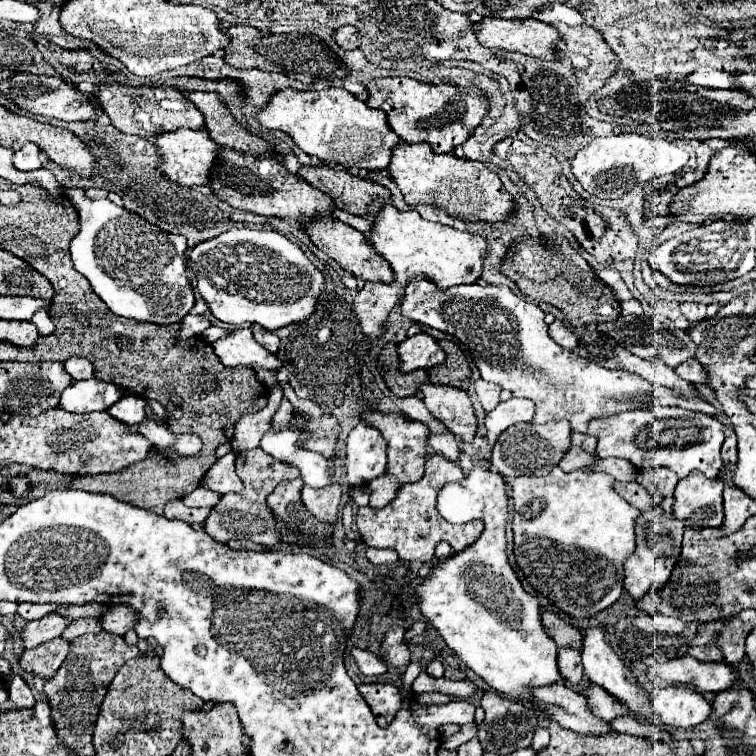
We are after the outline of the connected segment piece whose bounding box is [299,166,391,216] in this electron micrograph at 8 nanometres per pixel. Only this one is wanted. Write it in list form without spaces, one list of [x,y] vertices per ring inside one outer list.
[[[303,166],[299,176],[333,198],[337,208],[355,216],[365,216],[371,212],[371,206],[381,206],[391,200],[391,194],[381,184],[363,180],[339,168]]]

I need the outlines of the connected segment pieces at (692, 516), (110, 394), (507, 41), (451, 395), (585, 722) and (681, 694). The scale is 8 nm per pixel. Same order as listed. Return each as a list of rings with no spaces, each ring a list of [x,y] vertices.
[[[699,472],[689,474],[687,478],[679,480],[675,492],[673,492],[673,514],[675,518],[683,520],[689,528],[717,528],[723,524],[723,478],[707,478]]]
[[[97,378],[73,382],[63,390],[59,407],[68,412],[91,413],[109,410],[119,398],[123,390],[119,386],[111,386],[111,382],[103,382]]]
[[[483,18],[477,26],[477,38],[487,48],[503,48],[543,60],[555,60],[559,30],[539,20],[499,20]]]
[[[421,384],[421,392],[423,402],[437,420],[441,420],[463,442],[473,442],[477,436],[477,416],[467,392],[435,384]]]
[[[565,684],[537,688],[533,696],[547,708],[547,716],[559,722],[567,730],[573,730],[577,734],[595,734],[595,736],[613,732],[611,722],[595,716],[587,704],[587,698]]]
[[[667,686],[653,698],[653,708],[663,724],[675,728],[691,728],[711,714],[711,702],[689,686]]]

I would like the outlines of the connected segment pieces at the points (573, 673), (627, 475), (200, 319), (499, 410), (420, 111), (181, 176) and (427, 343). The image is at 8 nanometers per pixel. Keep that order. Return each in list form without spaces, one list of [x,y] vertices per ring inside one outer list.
[[[559,648],[559,672],[567,680],[567,684],[579,684],[583,676],[583,666],[581,666],[581,654],[575,648]]]
[[[607,458],[607,460],[597,460],[593,466],[589,466],[591,470],[603,470],[607,474],[611,474],[615,480],[619,482],[631,482],[637,478],[637,470],[635,466],[631,466],[629,462],[621,460],[621,458]]]
[[[187,314],[185,318],[183,318],[183,322],[181,322],[181,332],[179,332],[179,336],[181,336],[181,340],[185,340],[185,338],[191,338],[191,336],[199,336],[205,328],[209,328],[211,326],[211,322],[203,316],[203,314]]]
[[[511,398],[507,402],[501,402],[495,410],[485,416],[489,444],[495,444],[497,436],[509,426],[519,422],[531,422],[535,418],[535,410],[537,408],[529,398]]]
[[[377,78],[367,84],[371,108],[383,110],[395,134],[407,144],[429,142],[435,152],[453,152],[465,144],[475,128],[489,114],[489,100],[477,86],[451,86],[451,84],[425,84],[413,78]]]
[[[181,128],[181,130],[157,136],[155,146],[163,158],[163,164],[161,164],[163,174],[181,186],[205,186],[211,180],[211,166],[215,164],[215,158],[219,158],[219,150],[223,150],[213,142],[207,130],[201,132],[201,130],[189,130],[189,128]]]
[[[425,332],[415,334],[399,344],[401,370],[417,370],[417,368],[433,368],[445,360],[445,352],[437,344],[437,340]]]

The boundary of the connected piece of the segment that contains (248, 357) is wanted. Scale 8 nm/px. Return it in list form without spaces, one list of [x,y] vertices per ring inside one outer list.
[[[251,328],[233,330],[227,338],[221,338],[211,346],[225,366],[263,366],[263,370],[271,372],[277,372],[283,366],[275,354],[257,344]]]

